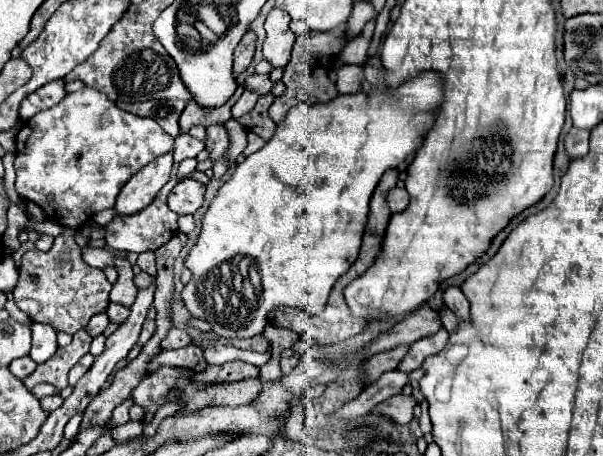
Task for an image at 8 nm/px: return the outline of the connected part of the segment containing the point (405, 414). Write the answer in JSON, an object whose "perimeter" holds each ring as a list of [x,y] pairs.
{"perimeter":[[[399,393],[399,395],[375,405],[371,413],[373,415],[385,415],[391,421],[395,421],[397,425],[407,425],[413,419],[413,407],[415,407],[415,399]]]}

